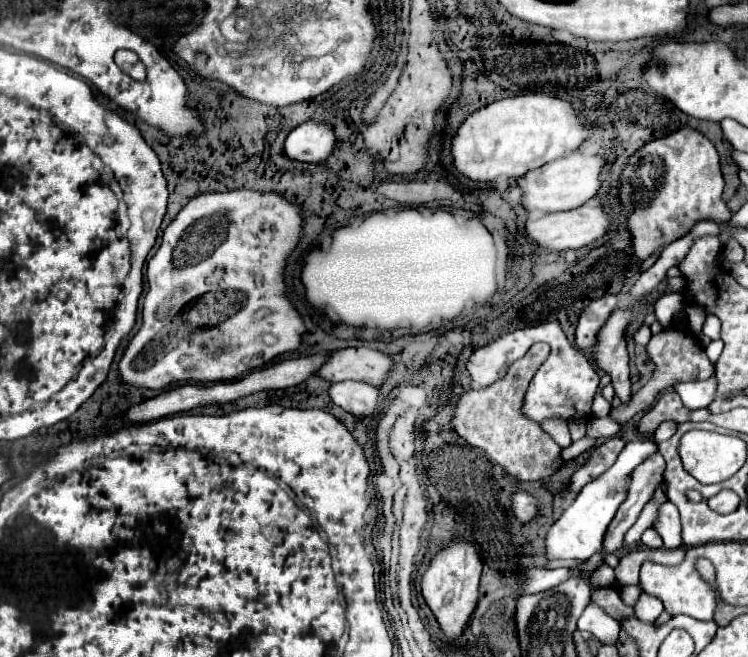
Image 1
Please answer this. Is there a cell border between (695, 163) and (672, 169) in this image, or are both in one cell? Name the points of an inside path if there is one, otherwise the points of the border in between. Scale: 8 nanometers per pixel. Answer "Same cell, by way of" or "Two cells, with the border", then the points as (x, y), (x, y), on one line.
Same cell, by way of (684, 162)

